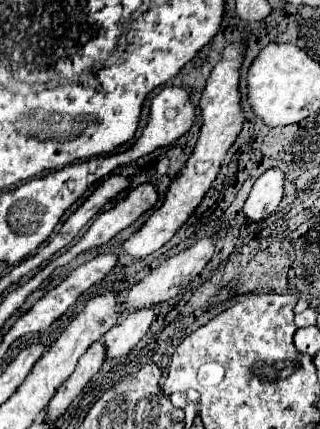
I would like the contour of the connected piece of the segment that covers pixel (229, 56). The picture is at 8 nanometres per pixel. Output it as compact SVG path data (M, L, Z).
M236 43L224 49L224 57L222 61L218 61L218 65L214 67L214 71L210 73L208 85L202 91L200 97L200 113L202 113L202 127L200 127L200 135L196 141L196 147L190 155L190 159L186 161L186 165L182 167L182 171L172 179L164 203L162 207L158 207L156 211L150 213L150 217L144 221L144 225L124 241L122 249L132 255L132 257L146 257L154 251L158 251L174 233L180 225L186 223L186 219L192 215L192 211L200 205L202 197L206 195L206 191L210 189L212 181L218 175L220 163L224 153L230 149L230 145L234 143L234 139L238 137L242 123L244 123L244 113L240 109L240 93L238 93L238 79L240 79L240 63L244 57L244 45Z

